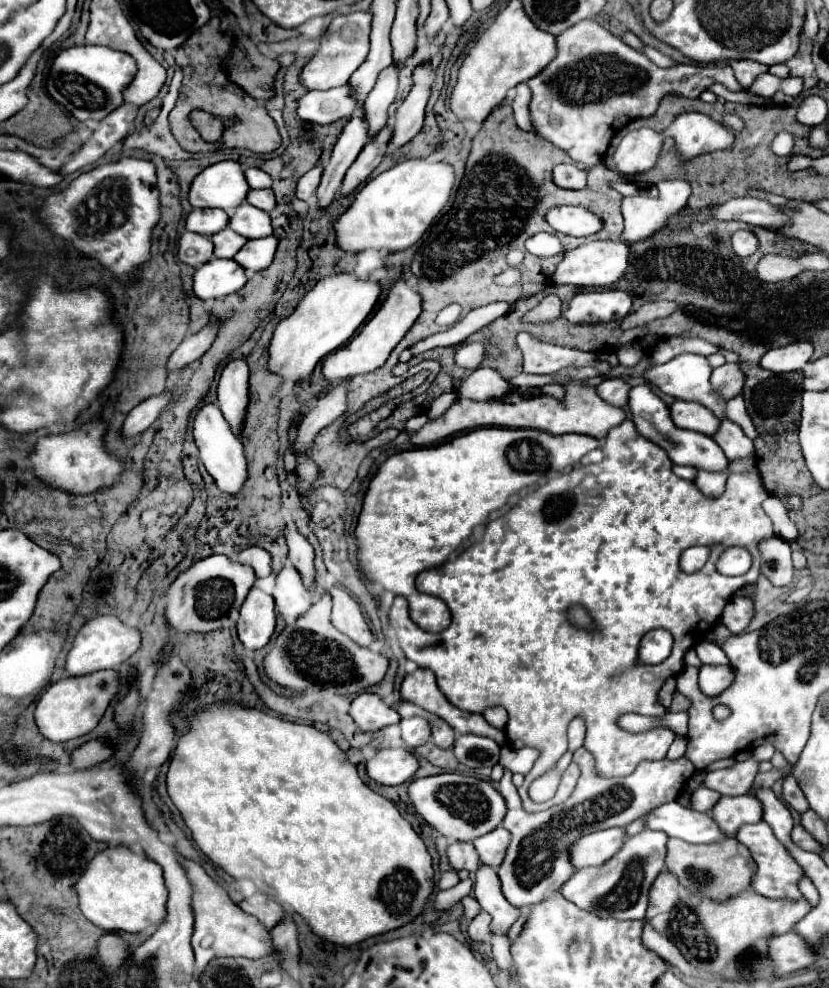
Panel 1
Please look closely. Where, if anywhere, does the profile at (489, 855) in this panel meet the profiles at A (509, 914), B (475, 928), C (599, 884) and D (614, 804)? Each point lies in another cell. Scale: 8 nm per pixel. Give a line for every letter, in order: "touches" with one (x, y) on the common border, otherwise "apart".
A: touches (489, 865)
B: apart
C: apart
D: touches (508, 844)

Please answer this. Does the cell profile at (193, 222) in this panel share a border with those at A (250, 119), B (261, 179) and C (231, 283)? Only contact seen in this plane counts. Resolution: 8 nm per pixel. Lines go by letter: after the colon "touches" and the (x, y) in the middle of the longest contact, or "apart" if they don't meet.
A: apart
B: apart
C: apart

